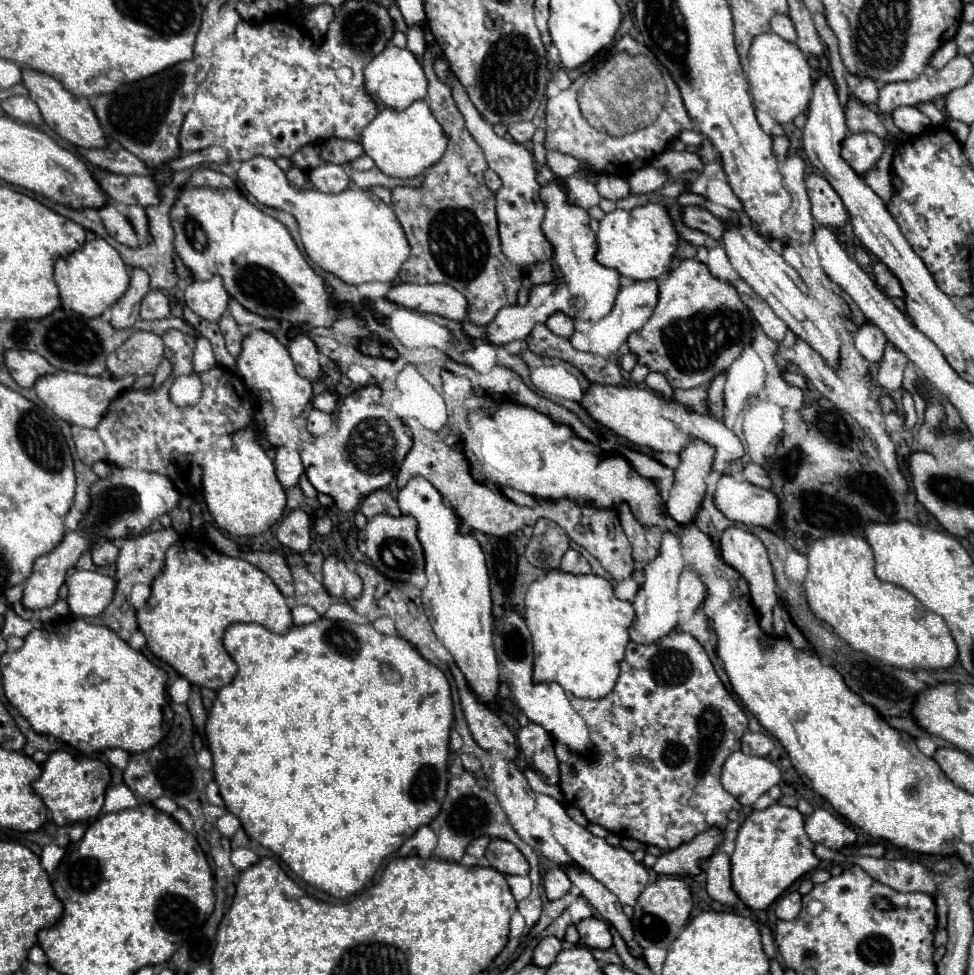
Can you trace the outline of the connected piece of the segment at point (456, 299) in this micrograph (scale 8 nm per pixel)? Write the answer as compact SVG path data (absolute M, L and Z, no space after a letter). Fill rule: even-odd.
M397 284L385 298L397 306L411 308L421 314L437 314L459 322L467 318L465 298L447 284Z

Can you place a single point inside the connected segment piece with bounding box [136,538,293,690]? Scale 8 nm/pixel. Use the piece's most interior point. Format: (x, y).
(201, 591)

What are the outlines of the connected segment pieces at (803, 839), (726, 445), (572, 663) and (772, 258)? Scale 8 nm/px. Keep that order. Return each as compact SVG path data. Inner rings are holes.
M779 802L763 808L763 810L753 810L751 816L743 822L743 826L737 832L735 840L735 852L731 856L731 878L733 878L733 890L743 903L753 911L766 910L801 876L809 874L819 866L819 858L813 852L815 844L809 840L805 832L805 816L797 808L783 806Z
M593 384L585 390L581 402L579 402L587 414L601 426L613 430L615 434L631 440L639 446L649 446L651 450L659 452L675 452L679 454L681 448L695 436L701 438L717 448L715 464L713 468L717 472L725 472L727 466L743 456L743 444L741 440L719 420L703 414L689 412L685 406L677 404L675 400L665 402L661 396L655 396L653 390L637 388L637 386L601 386Z
M561 570L547 572L545 578L535 580L525 594L525 622L533 638L533 682L557 682L565 692L577 698L603 698L613 692L619 678L619 662L623 660L629 642L629 626L635 618L629 602L613 596L611 584L595 574L573 576Z
M727 222L721 242L737 274L771 306L771 310L789 326L789 330L799 340L805 340L813 350L821 354L827 366L837 370L841 362L841 336L825 318L825 314L819 312L819 304L809 296L809 290L797 270L783 260L783 256L771 246L767 238L763 238L743 222Z

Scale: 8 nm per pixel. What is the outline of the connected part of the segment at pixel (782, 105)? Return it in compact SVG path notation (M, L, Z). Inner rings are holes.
M767 32L757 36L749 48L749 68L747 78L751 84L751 96L757 110L773 116L779 124L789 124L797 116L807 112L811 100L811 66L807 56L795 46L781 40L777 34Z

